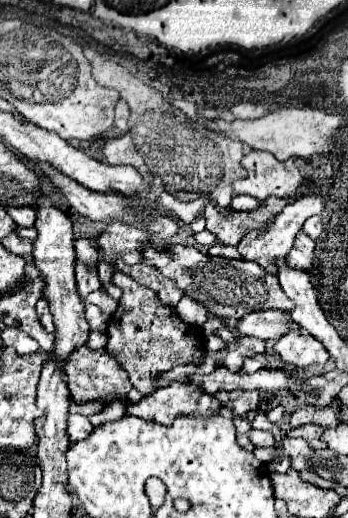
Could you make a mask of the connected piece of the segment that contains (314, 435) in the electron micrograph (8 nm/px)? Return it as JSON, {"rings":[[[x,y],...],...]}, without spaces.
{"rings":[[[302,425],[302,427],[296,427],[296,429],[290,429],[286,433],[286,437],[302,437],[308,441],[310,447],[314,449],[324,449],[326,443],[320,439],[320,433],[322,433],[322,427],[318,425]]]}

